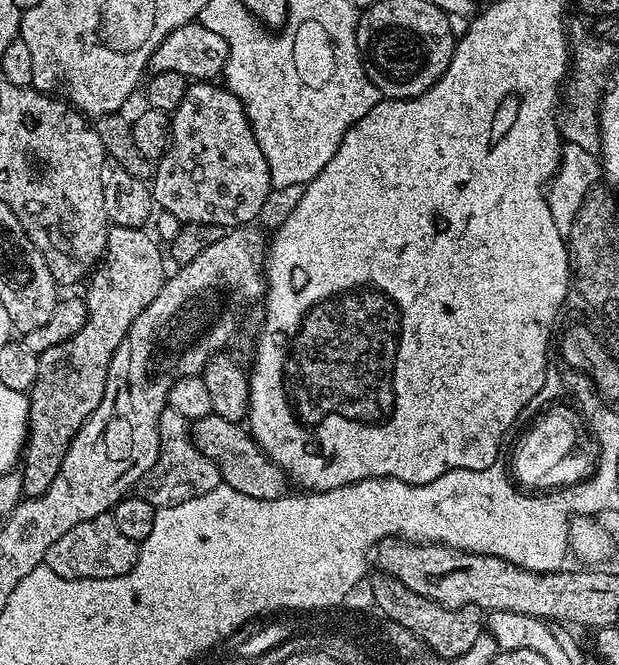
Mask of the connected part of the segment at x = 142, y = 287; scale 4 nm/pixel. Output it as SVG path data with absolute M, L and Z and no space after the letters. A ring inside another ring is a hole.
M109 227L104 258L87 281L88 317L82 330L66 342L58 342L58 346L50 346L50 350L39 353L38 378L32 383L28 401L28 435L20 472L25 497L41 496L54 482L73 438L90 414L98 410L98 402L102 402L106 378L118 346L126 338L130 326L134 326L134 318L138 318L162 290L166 271L161 245L146 233L144 228Z

